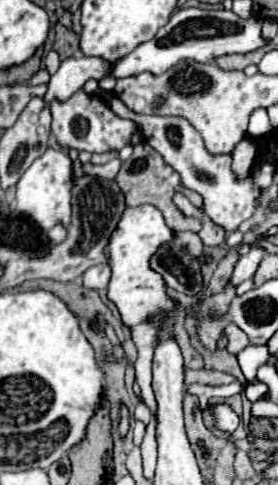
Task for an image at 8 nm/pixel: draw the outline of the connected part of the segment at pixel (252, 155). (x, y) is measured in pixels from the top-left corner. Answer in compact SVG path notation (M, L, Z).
M244 137L244 139L234 147L232 159L234 159L234 163L232 163L234 171L236 171L240 177L248 175L248 171L252 169L254 161L256 161L256 145L254 145L254 141L252 141L250 137Z

